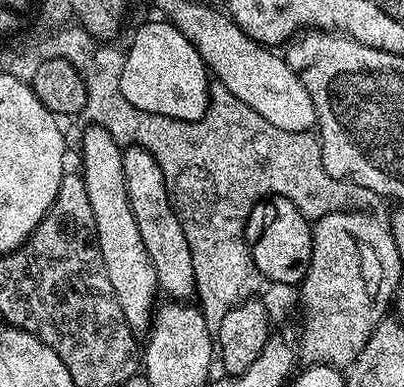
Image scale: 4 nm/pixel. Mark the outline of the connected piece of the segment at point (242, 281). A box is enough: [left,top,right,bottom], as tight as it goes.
[85,46,380,334]

